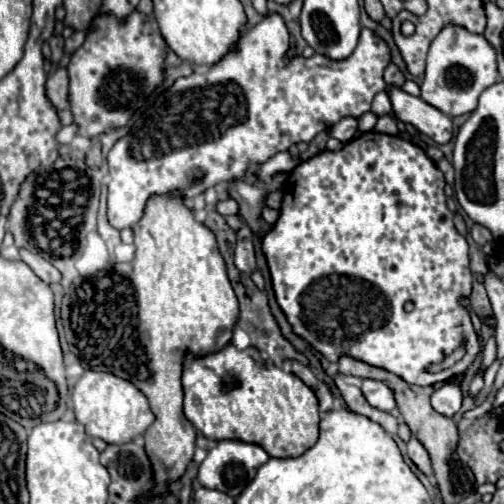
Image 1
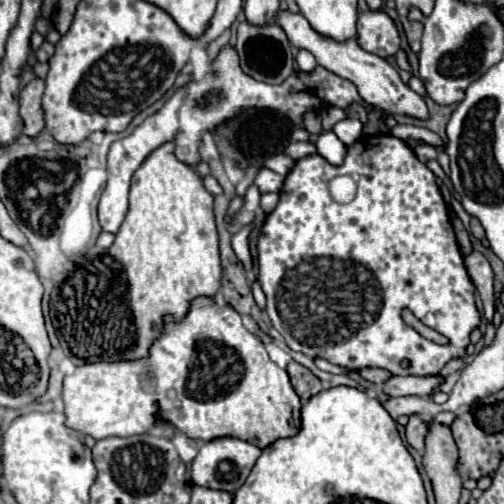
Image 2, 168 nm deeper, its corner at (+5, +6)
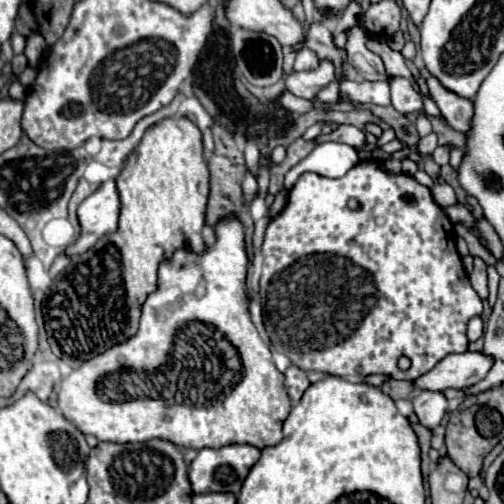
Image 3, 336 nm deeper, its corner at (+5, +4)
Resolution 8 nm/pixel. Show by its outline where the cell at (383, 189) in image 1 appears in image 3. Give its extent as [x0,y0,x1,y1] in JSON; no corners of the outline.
[260,160,482,380]

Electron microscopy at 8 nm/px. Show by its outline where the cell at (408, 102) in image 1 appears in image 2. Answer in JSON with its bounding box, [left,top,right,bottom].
[276,10,430,132]

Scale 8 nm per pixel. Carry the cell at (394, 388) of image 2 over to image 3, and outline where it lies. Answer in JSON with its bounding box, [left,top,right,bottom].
[414,350,494,390]

